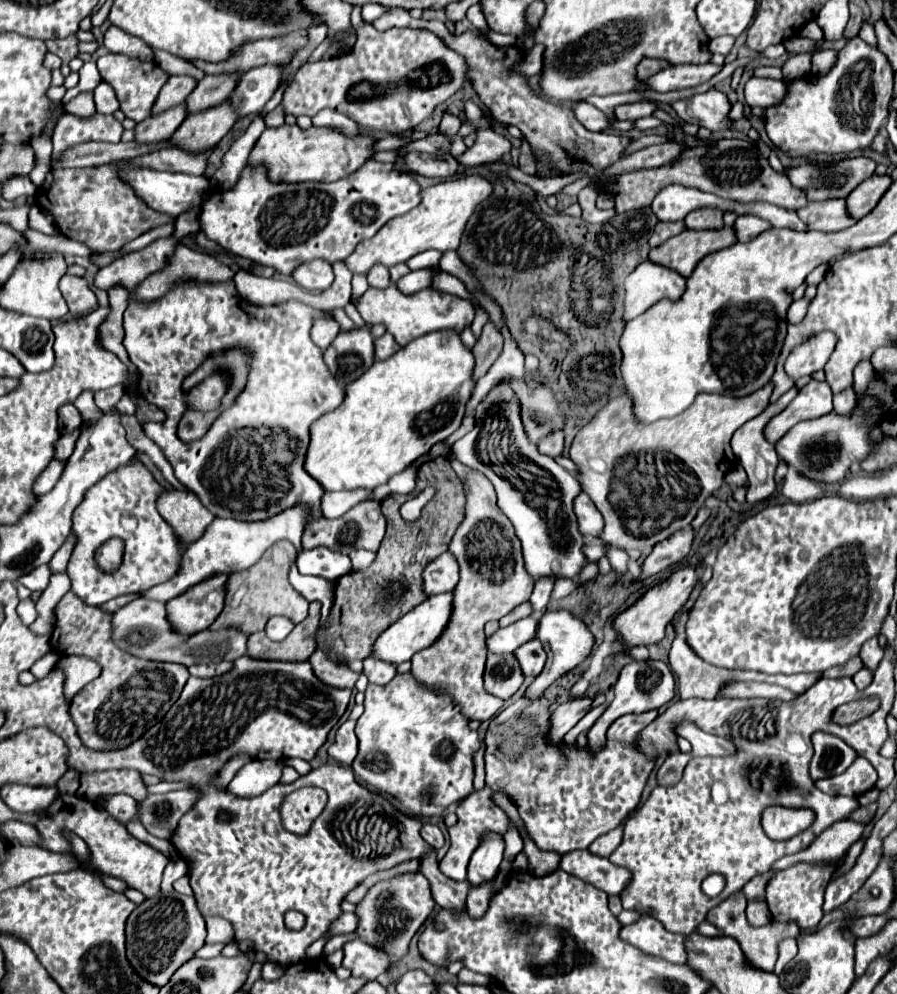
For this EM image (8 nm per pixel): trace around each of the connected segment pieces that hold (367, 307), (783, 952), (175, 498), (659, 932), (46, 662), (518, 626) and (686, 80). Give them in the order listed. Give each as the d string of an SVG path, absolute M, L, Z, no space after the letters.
M393 283L387 289L375 289L369 287L359 299L351 299L353 305L357 307L357 311L361 313L361 317L365 319L365 323L375 325L375 323L383 323L387 327L387 331L395 337L395 341L399 345L407 345L413 339L427 335L431 331L439 331L439 329L455 329L455 331L463 331L465 325L471 325L473 317L475 317L475 307L471 301L459 299L455 295L437 291L433 287L421 289L413 295L403 295Z
M783 939L781 943L779 943L779 957L777 957L777 965L775 965L775 973L779 975L781 971L783 971L783 967L795 957L795 953L797 953L797 943L795 943L795 939Z
M166 489L157 503L161 517L177 531L177 537L187 545L197 541L207 525L215 519L215 515L203 507L195 493Z
M641 917L639 921L621 927L619 939L635 945L643 953L663 957L671 963L685 963L685 937L663 929L663 925L653 917Z
M49 651L45 657L41 657L33 667L31 667L31 673L37 677L37 679L43 679L51 673L51 669L57 665L59 661L59 655L55 651Z
M539 613L537 617L529 615L519 623L513 623L505 629L497 629L487 639L487 647L493 653L513 653L515 649L519 649L519 645L525 645L527 641L537 637L537 625L539 625Z
M707 63L707 65L673 65L665 67L653 77L645 79L645 87L649 91L657 93L667 93L675 89L685 89L685 87L695 87L711 79L715 73L719 73L721 67Z

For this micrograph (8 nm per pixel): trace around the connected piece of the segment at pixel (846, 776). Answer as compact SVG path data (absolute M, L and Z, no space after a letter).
M857 757L855 763L841 775L819 780L815 783L825 793L843 793L843 795L859 795L875 787L877 771L865 757Z

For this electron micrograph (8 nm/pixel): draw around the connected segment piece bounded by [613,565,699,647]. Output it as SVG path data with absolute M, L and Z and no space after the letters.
M681 567L677 569L669 579L657 583L655 587L651 587L633 607L629 607L627 611L623 611L621 615L615 617L613 627L615 631L623 637L623 643L635 647L635 645L649 645L649 643L659 643L665 635L665 627L667 623L673 619L673 615L687 603L693 587L697 585L697 569L699 567Z

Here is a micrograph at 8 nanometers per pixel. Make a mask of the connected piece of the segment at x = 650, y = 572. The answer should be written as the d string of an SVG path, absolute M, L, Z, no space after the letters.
M681 529L677 533L673 533L669 539L657 543L651 551L651 555L643 561L641 565L641 573L635 581L643 581L647 577L657 575L659 571L665 571L669 565L679 563L691 549L691 541L695 537L693 529Z

